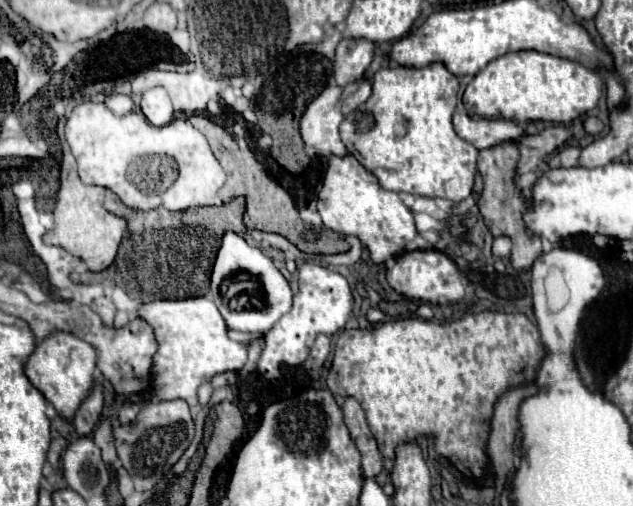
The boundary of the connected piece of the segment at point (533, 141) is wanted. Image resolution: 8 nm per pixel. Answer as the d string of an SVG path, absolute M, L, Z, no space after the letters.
M552 125L546 127L540 135L526 135L516 143L522 155L516 169L518 171L516 181L526 195L530 195L530 189L536 181L534 171L538 169L538 165L570 139L572 139L570 129L566 129L564 125Z

